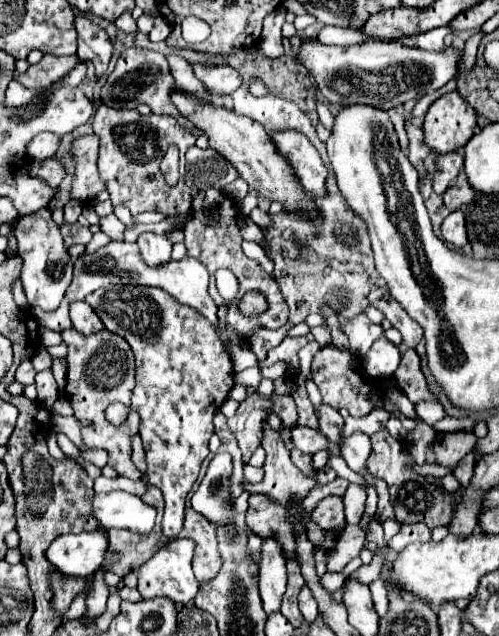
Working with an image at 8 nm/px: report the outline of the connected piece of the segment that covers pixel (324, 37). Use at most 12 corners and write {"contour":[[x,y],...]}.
{"contour":[[323,27],[319,41],[349,47],[363,41],[381,41],[355,29]]}

